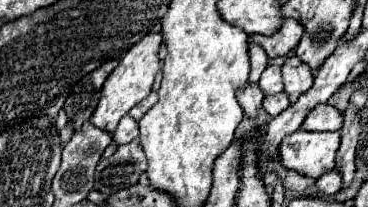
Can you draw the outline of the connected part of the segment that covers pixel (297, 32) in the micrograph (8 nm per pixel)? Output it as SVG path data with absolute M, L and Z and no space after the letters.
M285 18L283 28L277 34L273 34L273 36L255 34L255 36L249 36L249 40L263 46L269 58L279 58L279 56L287 56L291 50L297 48L301 34L303 34L303 26L293 18Z

